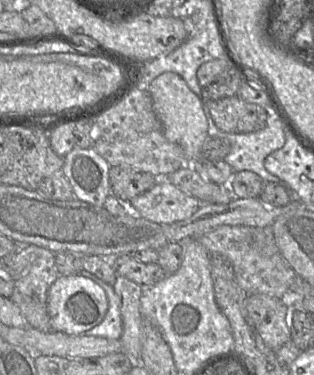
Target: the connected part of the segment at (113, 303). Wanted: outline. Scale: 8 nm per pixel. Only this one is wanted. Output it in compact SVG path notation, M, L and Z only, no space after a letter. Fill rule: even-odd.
M83 269L78 275L92 279L95 283L101 286L106 292L108 298L108 310L104 319L95 327L83 332L85 336L104 337L108 339L119 339L123 326L120 313L120 299L113 289L113 286L102 281L97 276Z

